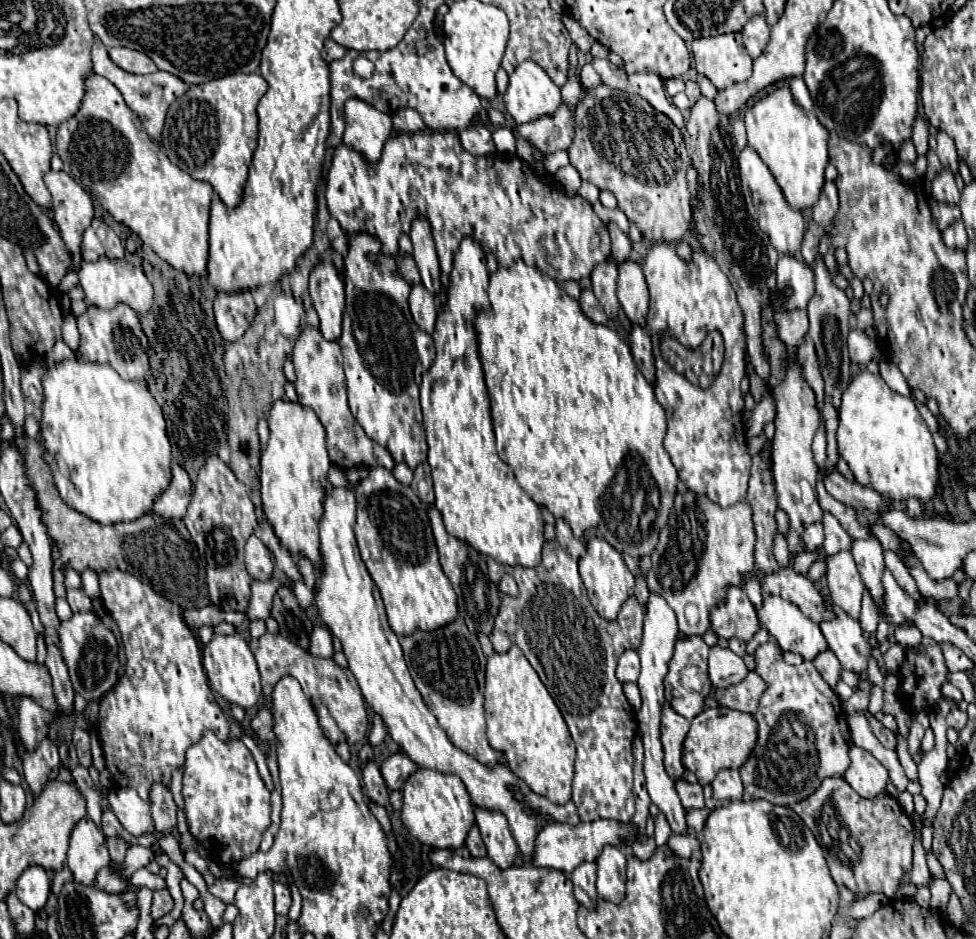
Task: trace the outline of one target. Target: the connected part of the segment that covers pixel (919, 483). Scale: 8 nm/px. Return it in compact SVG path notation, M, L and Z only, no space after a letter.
M864 370L850 380L842 396L838 422L838 452L852 468L858 484L874 488L892 502L908 498L930 502L936 496L940 460L928 424L922 420L914 402L892 392L882 376Z

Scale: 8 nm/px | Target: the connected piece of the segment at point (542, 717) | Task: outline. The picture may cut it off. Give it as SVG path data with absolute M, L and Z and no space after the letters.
M512 646L506 654L492 654L488 658L486 666L486 724L488 724L488 744L498 750L504 760L508 762L508 768L520 776L532 792L548 798L554 804L566 804L570 800L572 790L572 774L574 774L574 742L568 732L568 726L554 704L552 696L548 694L546 686L538 678L536 670L530 666L526 656L520 652L520 648Z

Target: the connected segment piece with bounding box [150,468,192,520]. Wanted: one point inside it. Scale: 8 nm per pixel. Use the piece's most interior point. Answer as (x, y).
(172, 503)

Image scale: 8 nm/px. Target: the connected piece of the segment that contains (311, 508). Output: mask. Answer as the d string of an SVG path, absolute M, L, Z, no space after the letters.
M276 400L268 412L270 440L262 452L262 504L268 522L272 524L282 546L292 554L304 554L320 570L318 520L320 500L324 500L326 470L330 468L326 452L326 432L312 408L290 400Z

